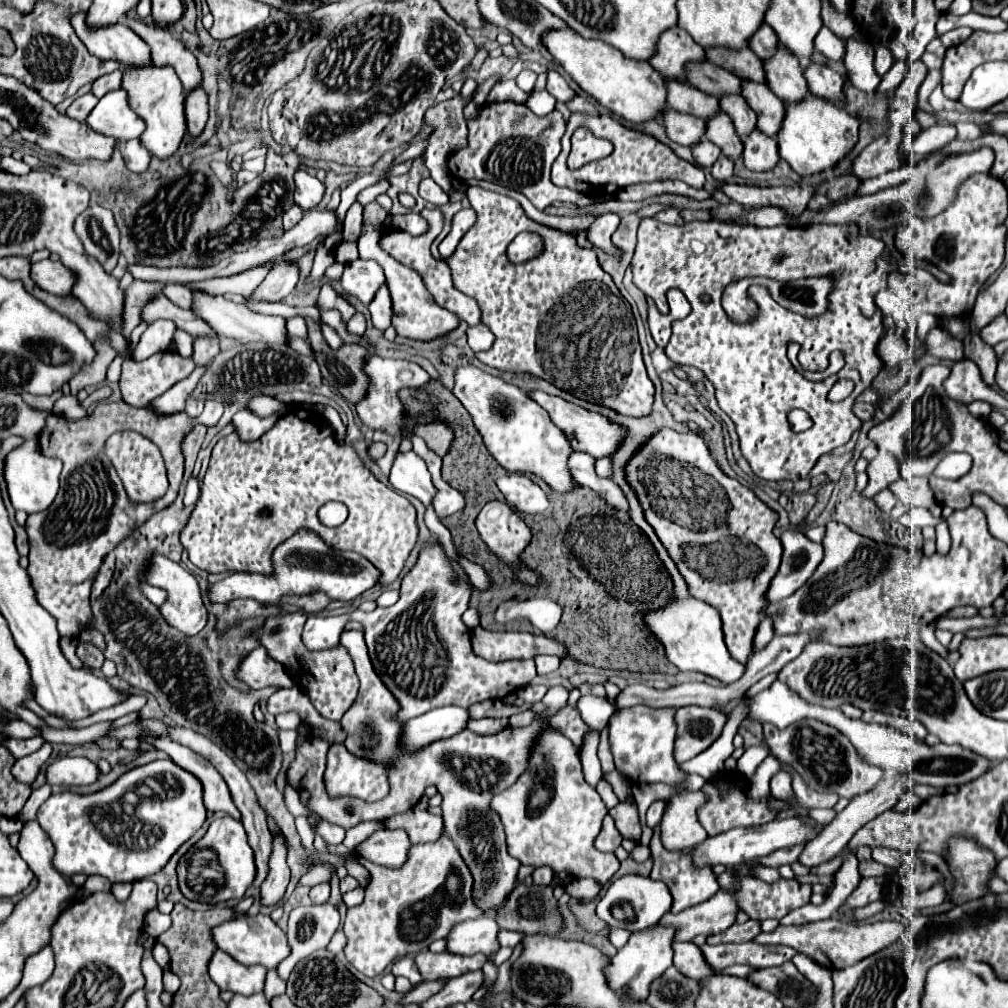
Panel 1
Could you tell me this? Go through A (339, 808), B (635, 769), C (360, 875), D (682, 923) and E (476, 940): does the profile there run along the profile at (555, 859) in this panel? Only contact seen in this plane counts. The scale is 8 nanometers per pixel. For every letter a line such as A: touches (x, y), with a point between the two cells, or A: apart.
A: touches (517, 781)
B: apart
C: apart
D: apart
E: apart

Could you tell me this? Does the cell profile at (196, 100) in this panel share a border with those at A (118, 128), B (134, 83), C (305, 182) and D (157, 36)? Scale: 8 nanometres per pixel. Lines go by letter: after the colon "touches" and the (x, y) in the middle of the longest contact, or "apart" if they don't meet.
A: apart
B: touches (184, 114)
C: apart
D: touches (191, 89)

